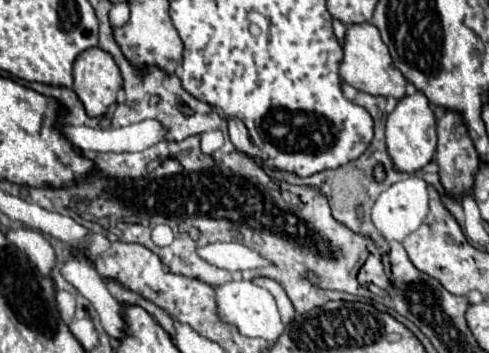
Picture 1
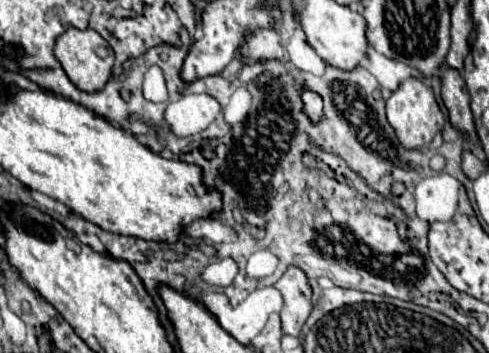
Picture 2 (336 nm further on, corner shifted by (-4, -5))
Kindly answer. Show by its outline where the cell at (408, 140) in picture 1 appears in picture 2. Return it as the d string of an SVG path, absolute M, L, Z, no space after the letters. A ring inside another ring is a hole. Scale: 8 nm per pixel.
M406 78L396 92L386 100L386 116L392 128L396 130L396 136L404 148L426 148L430 140L442 130L444 124L444 114L434 98L432 88L420 80L420 78Z

